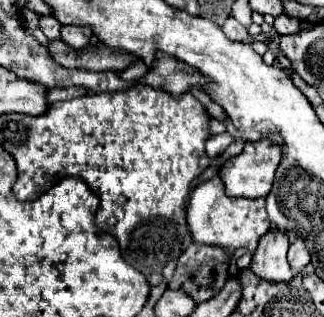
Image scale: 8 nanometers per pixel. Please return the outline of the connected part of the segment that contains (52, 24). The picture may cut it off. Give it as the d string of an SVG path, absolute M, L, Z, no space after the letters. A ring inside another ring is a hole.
M41 16L41 30L49 40L57 40L59 32L61 32L61 24L57 18L53 16Z

